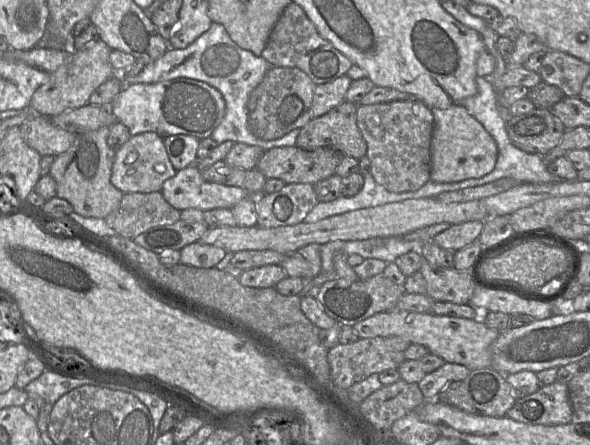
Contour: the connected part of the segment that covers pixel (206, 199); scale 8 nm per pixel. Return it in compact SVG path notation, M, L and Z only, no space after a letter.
M195 165L177 171L175 176L163 183L160 192L170 205L180 211L188 208L202 211L216 208L232 209L249 196L240 187L204 180Z

